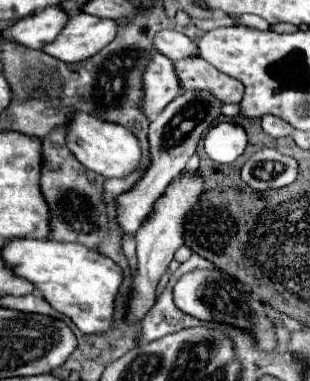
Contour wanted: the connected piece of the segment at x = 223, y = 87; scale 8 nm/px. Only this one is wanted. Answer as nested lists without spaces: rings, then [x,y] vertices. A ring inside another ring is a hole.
[[[190,58],[176,62],[176,72],[182,80],[182,90],[210,90],[222,102],[240,102],[244,96],[244,84],[232,76],[218,72],[202,58]]]

